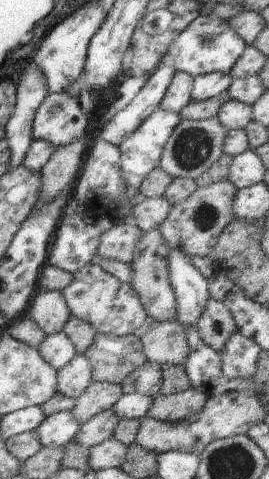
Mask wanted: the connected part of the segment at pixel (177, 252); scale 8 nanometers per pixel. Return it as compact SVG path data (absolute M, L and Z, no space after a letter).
M170 249L166 253L166 264L176 295L176 321L184 326L196 326L211 297L207 279L180 249Z

